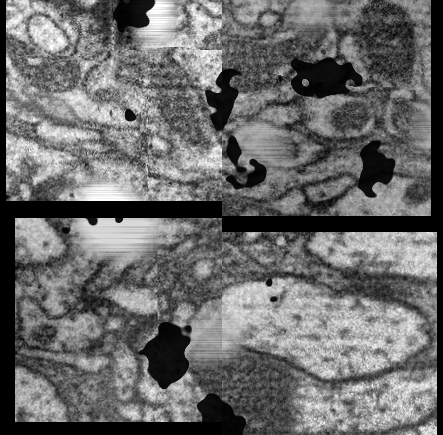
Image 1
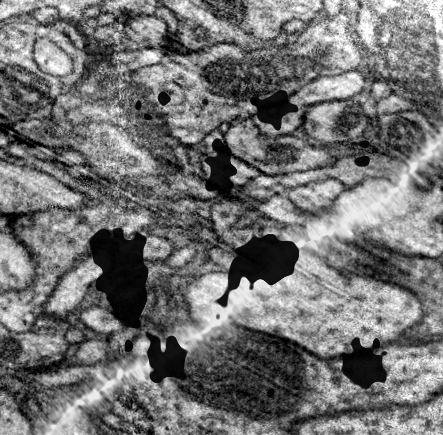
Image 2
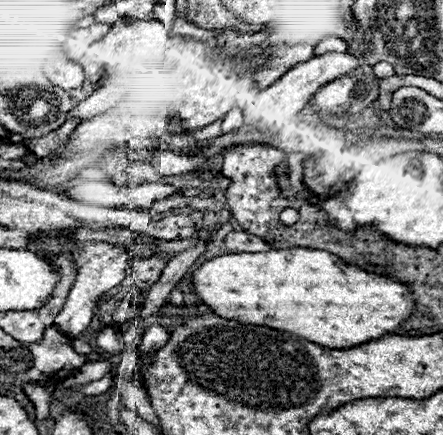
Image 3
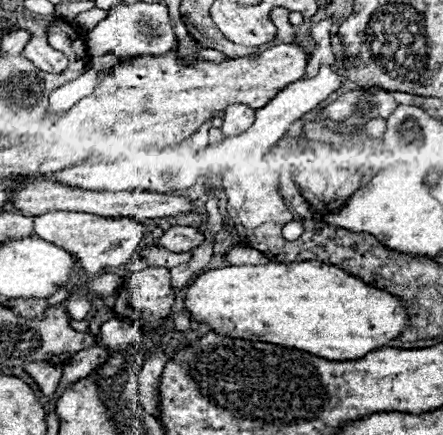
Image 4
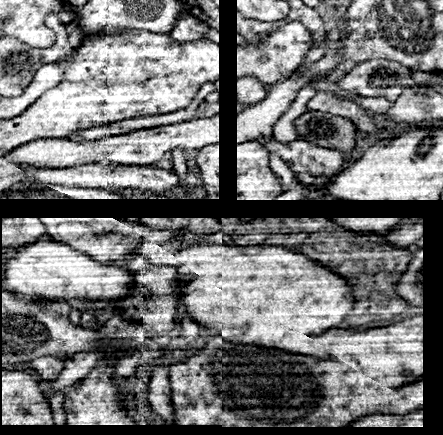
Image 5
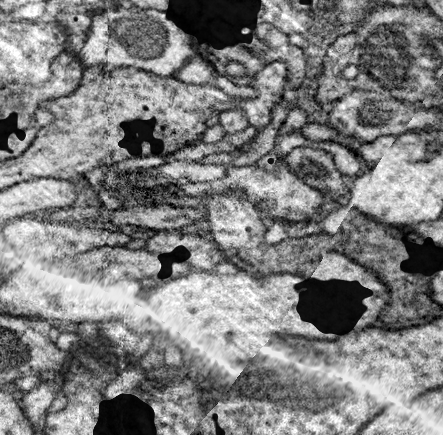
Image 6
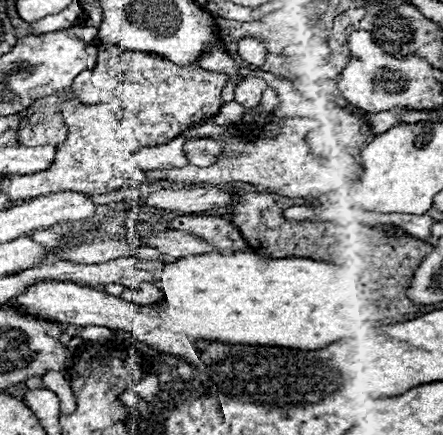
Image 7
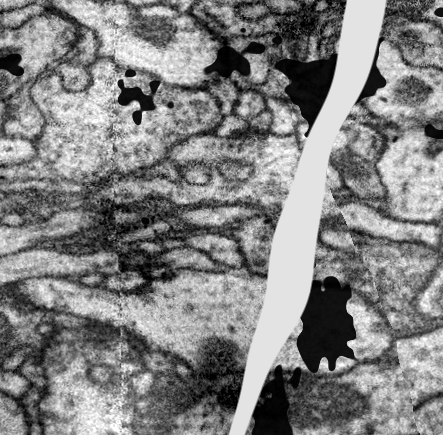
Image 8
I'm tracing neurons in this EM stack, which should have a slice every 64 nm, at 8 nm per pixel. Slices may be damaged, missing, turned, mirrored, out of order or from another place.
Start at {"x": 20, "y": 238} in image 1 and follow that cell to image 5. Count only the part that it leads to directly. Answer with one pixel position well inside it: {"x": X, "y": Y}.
{"x": 47, "y": 269}

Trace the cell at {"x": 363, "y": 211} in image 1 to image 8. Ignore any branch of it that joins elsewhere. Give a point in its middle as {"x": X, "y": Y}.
{"x": 423, "y": 170}

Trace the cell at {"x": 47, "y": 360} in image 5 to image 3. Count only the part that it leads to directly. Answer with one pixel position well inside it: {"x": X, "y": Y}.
{"x": 40, "y": 394}

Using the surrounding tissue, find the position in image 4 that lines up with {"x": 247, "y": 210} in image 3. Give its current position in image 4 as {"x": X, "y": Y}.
{"x": 248, "y": 223}

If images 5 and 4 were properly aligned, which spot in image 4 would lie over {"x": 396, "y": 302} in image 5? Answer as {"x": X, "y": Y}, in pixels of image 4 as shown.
{"x": 442, "y": 320}

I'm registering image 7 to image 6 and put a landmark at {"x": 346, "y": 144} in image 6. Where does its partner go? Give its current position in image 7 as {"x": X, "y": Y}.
{"x": 355, "y": 113}

